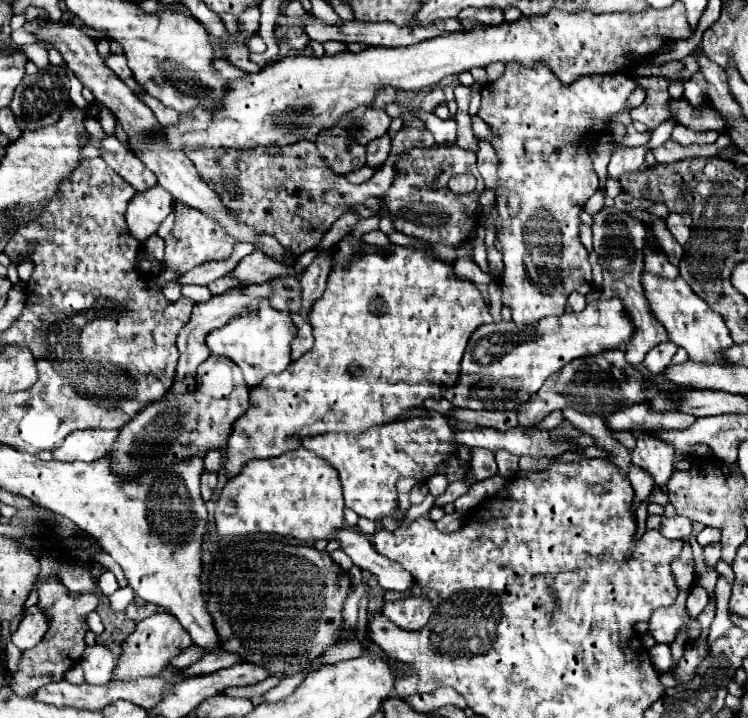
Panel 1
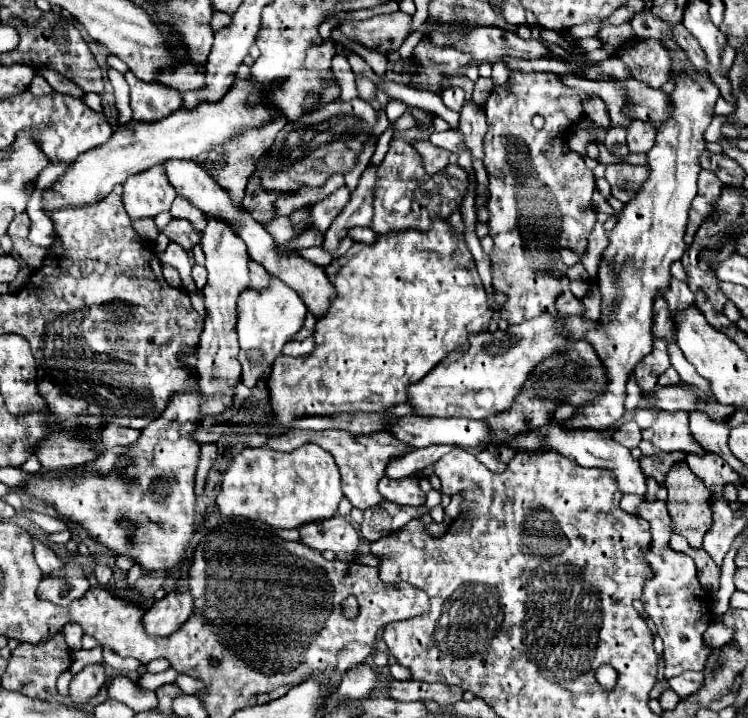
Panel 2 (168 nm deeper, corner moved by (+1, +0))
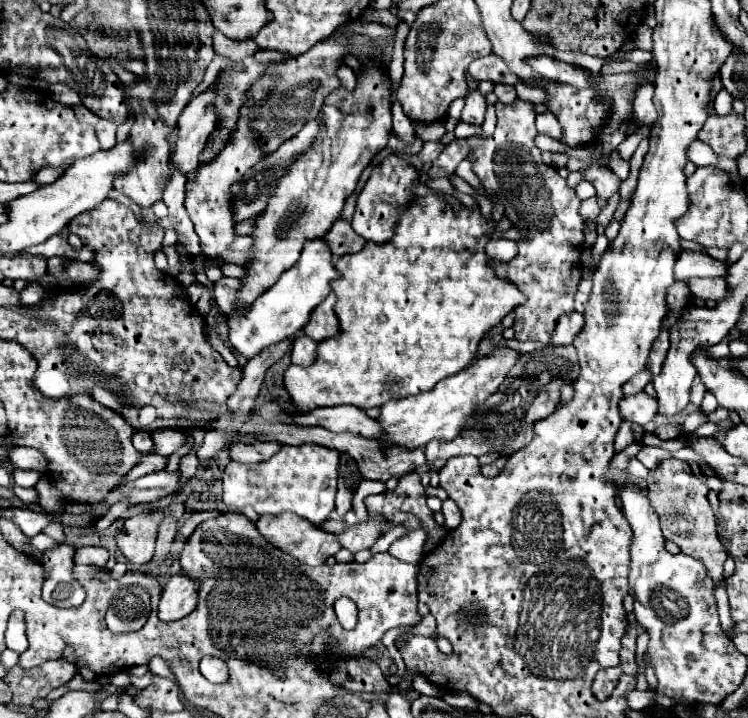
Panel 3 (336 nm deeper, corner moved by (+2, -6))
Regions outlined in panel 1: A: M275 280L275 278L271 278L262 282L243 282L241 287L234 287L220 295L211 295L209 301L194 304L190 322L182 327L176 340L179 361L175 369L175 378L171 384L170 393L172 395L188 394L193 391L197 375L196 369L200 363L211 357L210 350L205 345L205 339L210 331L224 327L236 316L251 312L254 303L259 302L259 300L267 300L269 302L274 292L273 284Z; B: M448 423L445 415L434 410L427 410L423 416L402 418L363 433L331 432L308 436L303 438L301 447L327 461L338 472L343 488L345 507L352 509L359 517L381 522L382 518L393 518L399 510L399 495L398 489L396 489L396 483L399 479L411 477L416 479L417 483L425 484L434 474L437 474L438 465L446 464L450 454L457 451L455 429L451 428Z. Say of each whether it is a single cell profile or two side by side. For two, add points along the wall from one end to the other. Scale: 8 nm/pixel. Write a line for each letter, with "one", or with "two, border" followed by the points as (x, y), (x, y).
A: one
B: one

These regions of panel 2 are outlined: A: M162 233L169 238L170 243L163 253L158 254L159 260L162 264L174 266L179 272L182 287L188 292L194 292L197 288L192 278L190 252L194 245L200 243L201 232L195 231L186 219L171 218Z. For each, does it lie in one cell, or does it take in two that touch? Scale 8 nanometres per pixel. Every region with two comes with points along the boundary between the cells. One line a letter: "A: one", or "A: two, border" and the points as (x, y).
A: two, border (169, 241), (176, 242), (189, 253)

